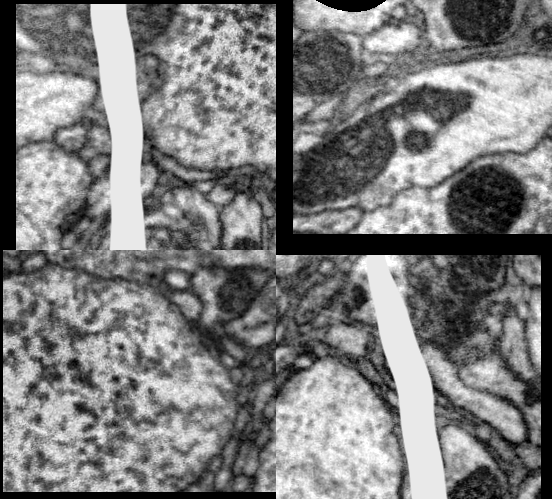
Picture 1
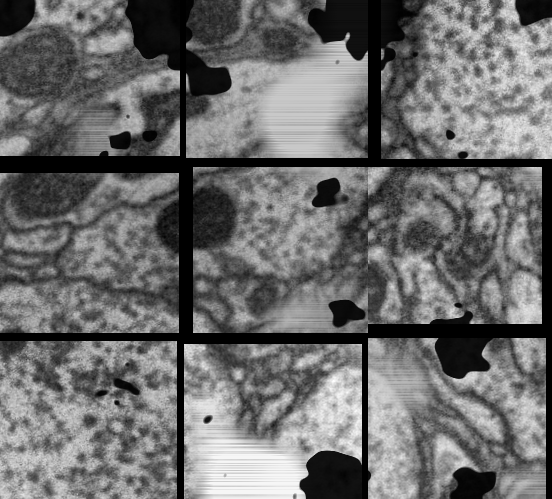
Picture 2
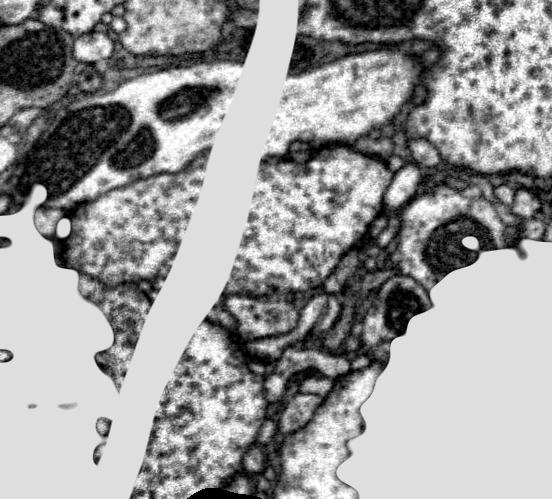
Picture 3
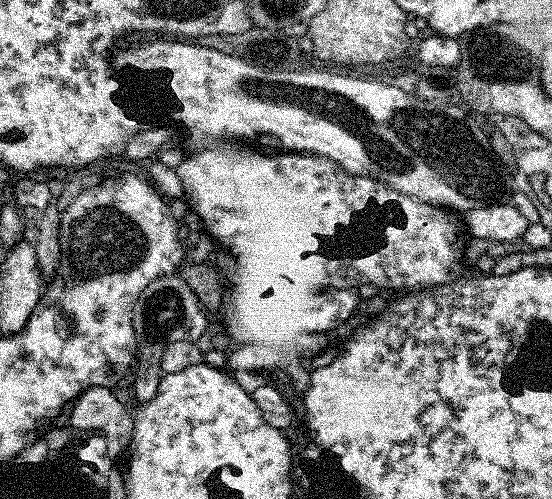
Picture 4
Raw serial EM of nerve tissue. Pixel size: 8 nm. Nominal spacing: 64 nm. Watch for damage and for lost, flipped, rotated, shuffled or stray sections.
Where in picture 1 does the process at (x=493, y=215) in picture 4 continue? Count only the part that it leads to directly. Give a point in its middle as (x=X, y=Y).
(x=336, y=223)

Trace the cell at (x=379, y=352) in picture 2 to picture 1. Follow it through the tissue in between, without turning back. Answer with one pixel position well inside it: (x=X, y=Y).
(x=348, y=340)

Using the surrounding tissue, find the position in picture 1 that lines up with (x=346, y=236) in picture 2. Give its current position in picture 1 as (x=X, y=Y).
(x=63, y=242)

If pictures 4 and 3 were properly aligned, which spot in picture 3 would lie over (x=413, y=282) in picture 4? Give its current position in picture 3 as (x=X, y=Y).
(x=118, y=277)

